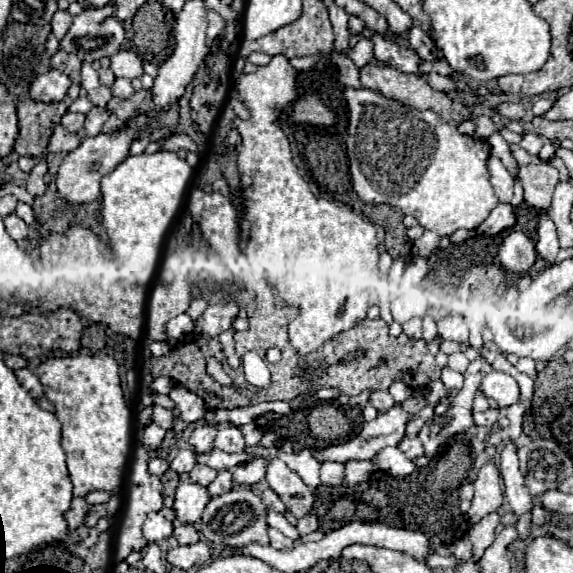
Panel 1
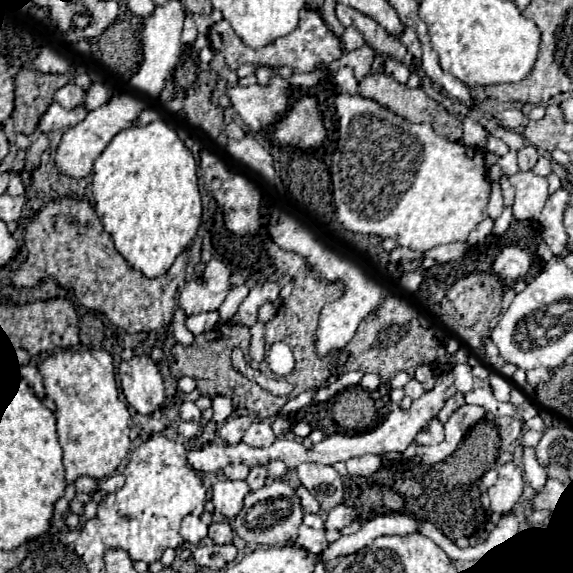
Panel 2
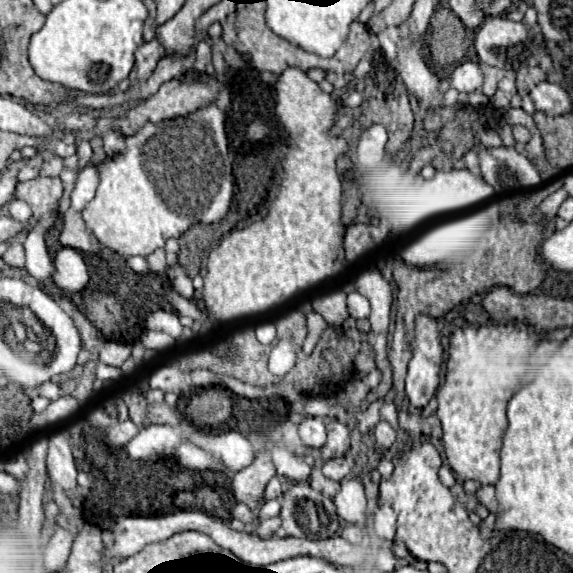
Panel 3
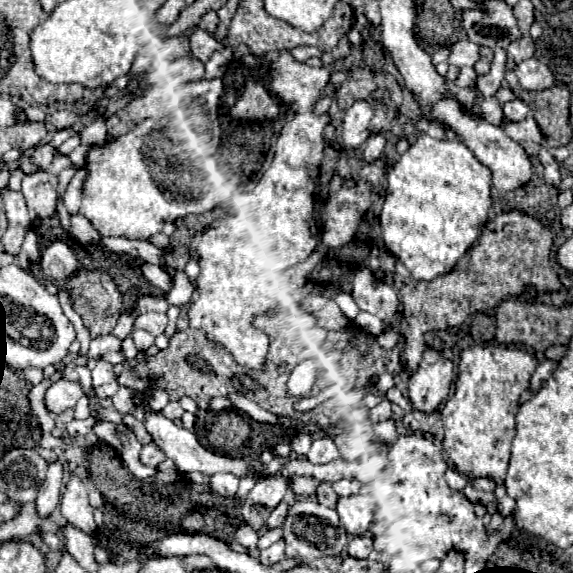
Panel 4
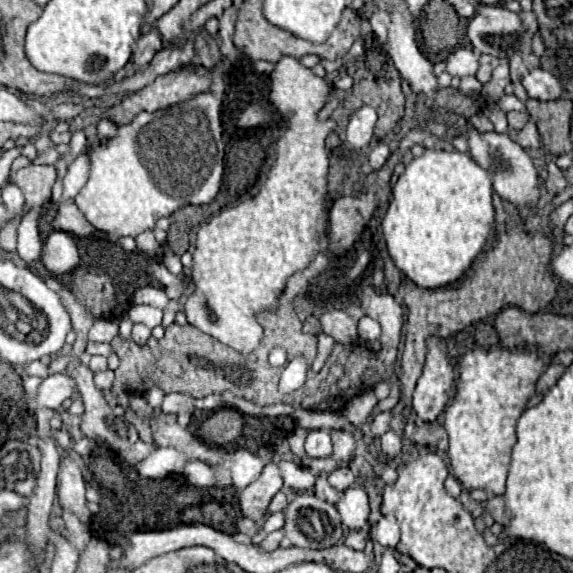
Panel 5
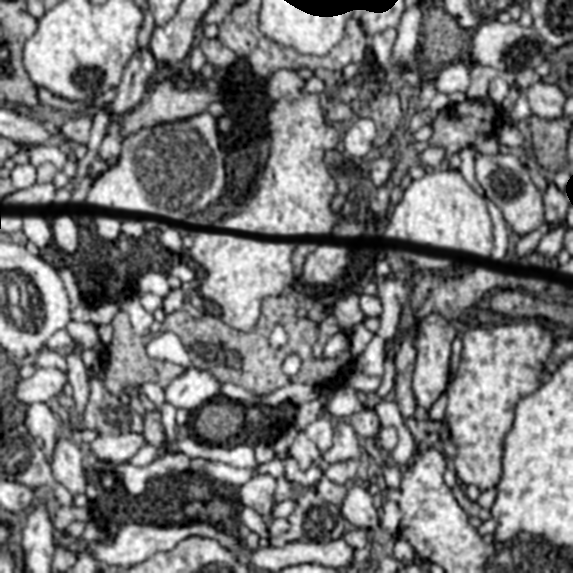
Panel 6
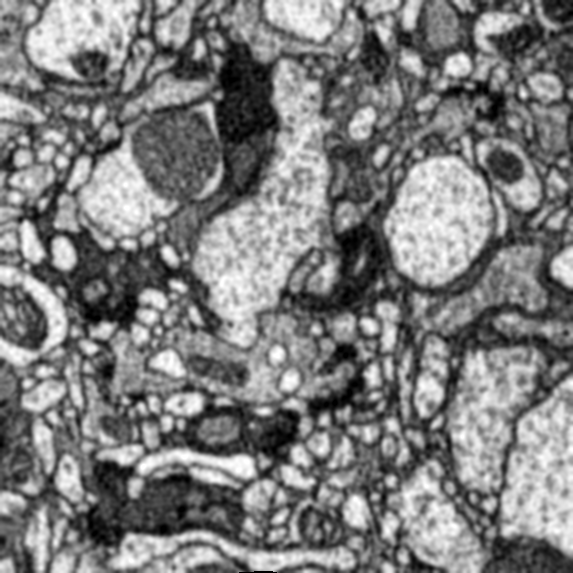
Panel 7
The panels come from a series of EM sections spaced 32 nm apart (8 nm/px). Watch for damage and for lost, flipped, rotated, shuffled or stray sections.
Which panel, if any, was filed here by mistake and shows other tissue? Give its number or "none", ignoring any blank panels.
none

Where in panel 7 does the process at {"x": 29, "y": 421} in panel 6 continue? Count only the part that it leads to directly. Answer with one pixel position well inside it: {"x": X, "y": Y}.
{"x": 43, "y": 438}

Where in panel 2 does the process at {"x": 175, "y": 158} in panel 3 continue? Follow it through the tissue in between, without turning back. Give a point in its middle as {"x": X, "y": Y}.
{"x": 391, "y": 179}

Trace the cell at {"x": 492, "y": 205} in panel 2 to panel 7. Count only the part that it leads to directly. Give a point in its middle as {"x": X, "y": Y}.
{"x": 83, "y": 164}

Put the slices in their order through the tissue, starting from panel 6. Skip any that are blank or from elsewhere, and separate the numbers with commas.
6, 7, 3, 5, 1, 4, 2

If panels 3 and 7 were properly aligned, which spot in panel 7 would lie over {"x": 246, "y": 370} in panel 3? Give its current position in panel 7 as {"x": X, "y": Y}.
{"x": 257, "y": 392}

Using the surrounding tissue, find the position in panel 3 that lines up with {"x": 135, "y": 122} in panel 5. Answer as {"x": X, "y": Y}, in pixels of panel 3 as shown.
{"x": 140, "y": 133}

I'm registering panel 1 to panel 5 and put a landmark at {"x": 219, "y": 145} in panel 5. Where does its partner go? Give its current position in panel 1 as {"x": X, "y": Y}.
{"x": 351, "y": 143}

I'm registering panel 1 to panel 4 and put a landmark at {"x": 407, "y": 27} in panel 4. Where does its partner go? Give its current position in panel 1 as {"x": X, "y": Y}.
{"x": 181, "y": 38}

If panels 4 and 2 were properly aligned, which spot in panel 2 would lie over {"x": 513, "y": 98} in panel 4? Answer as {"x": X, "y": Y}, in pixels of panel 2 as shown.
{"x": 73, "y": 83}

